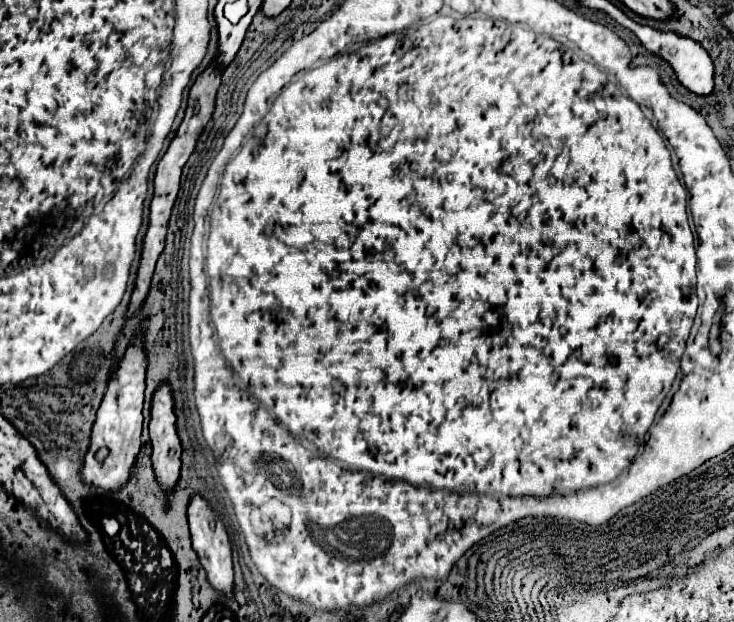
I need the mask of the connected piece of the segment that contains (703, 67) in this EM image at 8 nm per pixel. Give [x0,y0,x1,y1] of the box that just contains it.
[606,2,714,96]

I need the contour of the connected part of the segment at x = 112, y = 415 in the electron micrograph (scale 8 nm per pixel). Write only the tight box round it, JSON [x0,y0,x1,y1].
[80,336,146,490]

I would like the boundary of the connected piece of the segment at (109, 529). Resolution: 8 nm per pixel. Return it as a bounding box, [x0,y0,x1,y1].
[98,515,121,537]

